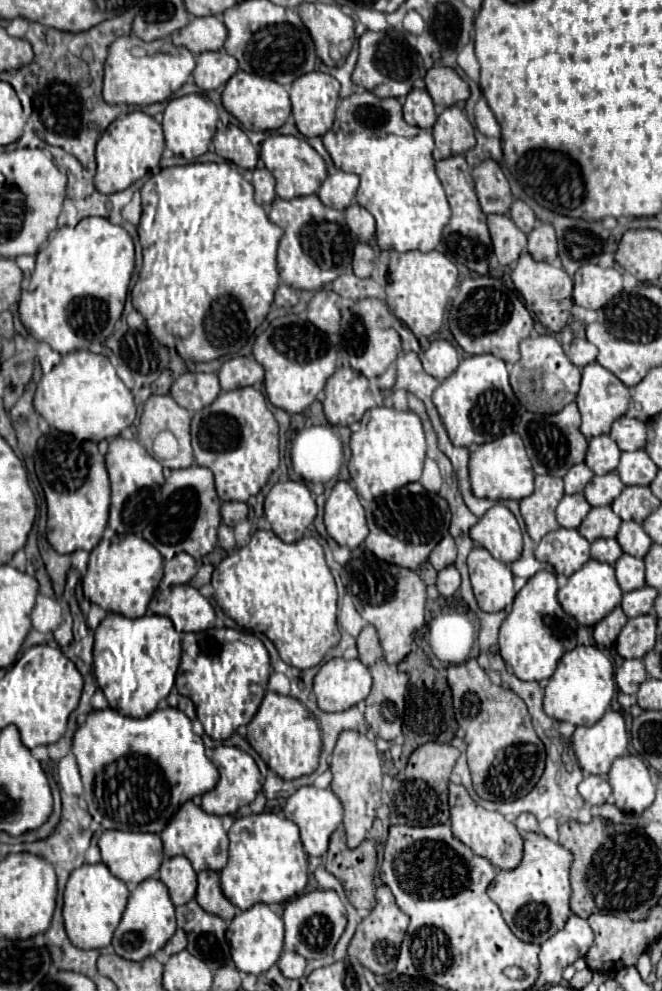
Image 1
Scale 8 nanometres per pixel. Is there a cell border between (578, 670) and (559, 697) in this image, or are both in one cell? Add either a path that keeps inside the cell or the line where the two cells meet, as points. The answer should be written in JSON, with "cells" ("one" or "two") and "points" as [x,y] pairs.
{"cells":"one","points":[[572,684]]}

